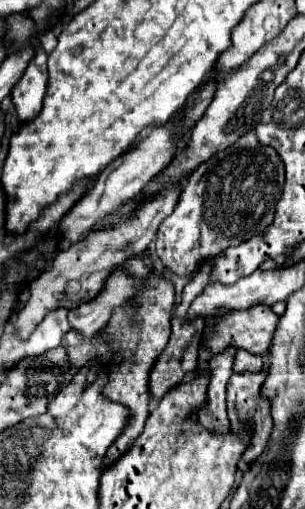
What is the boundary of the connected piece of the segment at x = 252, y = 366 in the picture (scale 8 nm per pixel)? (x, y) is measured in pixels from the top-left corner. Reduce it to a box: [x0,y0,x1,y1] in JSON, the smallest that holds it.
[234,350,264,372]

